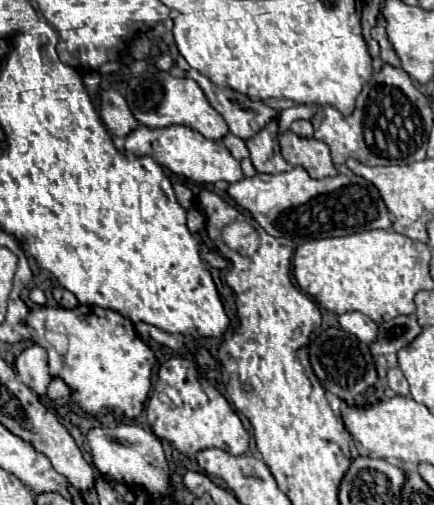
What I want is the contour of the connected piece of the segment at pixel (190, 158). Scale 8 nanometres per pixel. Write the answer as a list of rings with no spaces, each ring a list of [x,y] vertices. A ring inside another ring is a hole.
[[[140,125],[126,137],[124,147],[126,147],[126,151],[130,151],[138,157],[150,155],[158,165],[170,169],[176,175],[184,175],[196,183],[216,183],[220,179],[228,181],[228,183],[236,183],[244,177],[240,163],[228,153],[228,149],[220,141],[204,139],[200,133],[196,133],[194,129],[184,127],[184,125],[170,125],[170,127],[162,127],[162,129],[148,129],[148,127]]]

